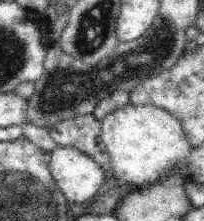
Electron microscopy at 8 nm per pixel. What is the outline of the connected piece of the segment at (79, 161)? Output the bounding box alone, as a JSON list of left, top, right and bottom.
[50,146,105,202]

